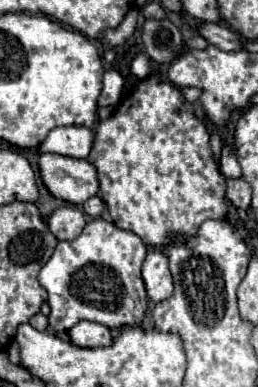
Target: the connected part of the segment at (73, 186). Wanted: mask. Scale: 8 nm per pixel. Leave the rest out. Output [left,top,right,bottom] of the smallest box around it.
[38,154,98,206]

